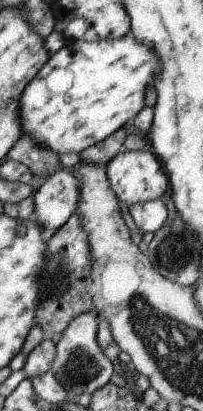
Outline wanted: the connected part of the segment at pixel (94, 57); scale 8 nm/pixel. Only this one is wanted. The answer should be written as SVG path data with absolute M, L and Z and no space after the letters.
M123 35L115 40L65 42L59 50L50 54L47 62L41 66L32 80L27 82L27 86L23 88L19 96L17 104L19 104L21 134L29 136L35 142L35 146L49 148L51 152L79 154L120 129L127 120L131 120L144 107L145 86L153 85L153 78L157 74L159 74L157 54L149 46L137 42L135 37L129 38Z

